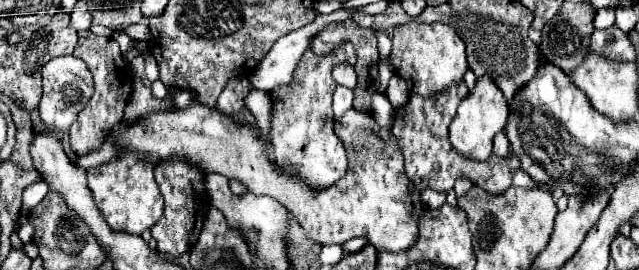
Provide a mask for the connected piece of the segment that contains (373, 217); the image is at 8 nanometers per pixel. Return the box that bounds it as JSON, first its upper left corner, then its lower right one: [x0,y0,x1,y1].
[118,103,420,253]

